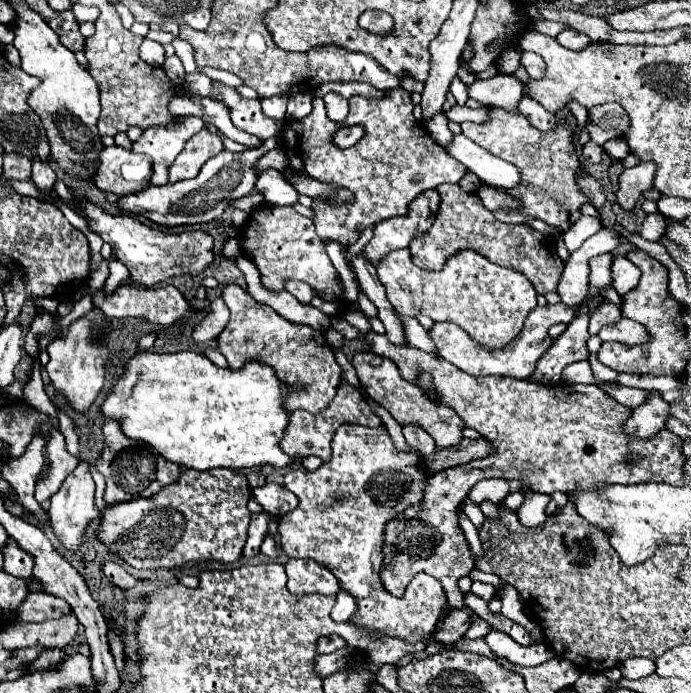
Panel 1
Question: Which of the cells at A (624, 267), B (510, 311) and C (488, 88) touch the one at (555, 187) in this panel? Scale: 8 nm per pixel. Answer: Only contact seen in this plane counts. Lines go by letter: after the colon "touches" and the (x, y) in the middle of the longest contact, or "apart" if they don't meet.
A: apart
B: apart
C: touches (505, 110)

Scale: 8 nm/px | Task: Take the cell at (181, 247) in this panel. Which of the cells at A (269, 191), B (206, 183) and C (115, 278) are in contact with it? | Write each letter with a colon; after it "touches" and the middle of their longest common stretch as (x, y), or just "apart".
A: apart
B: touches (158, 226)
C: touches (126, 266)

